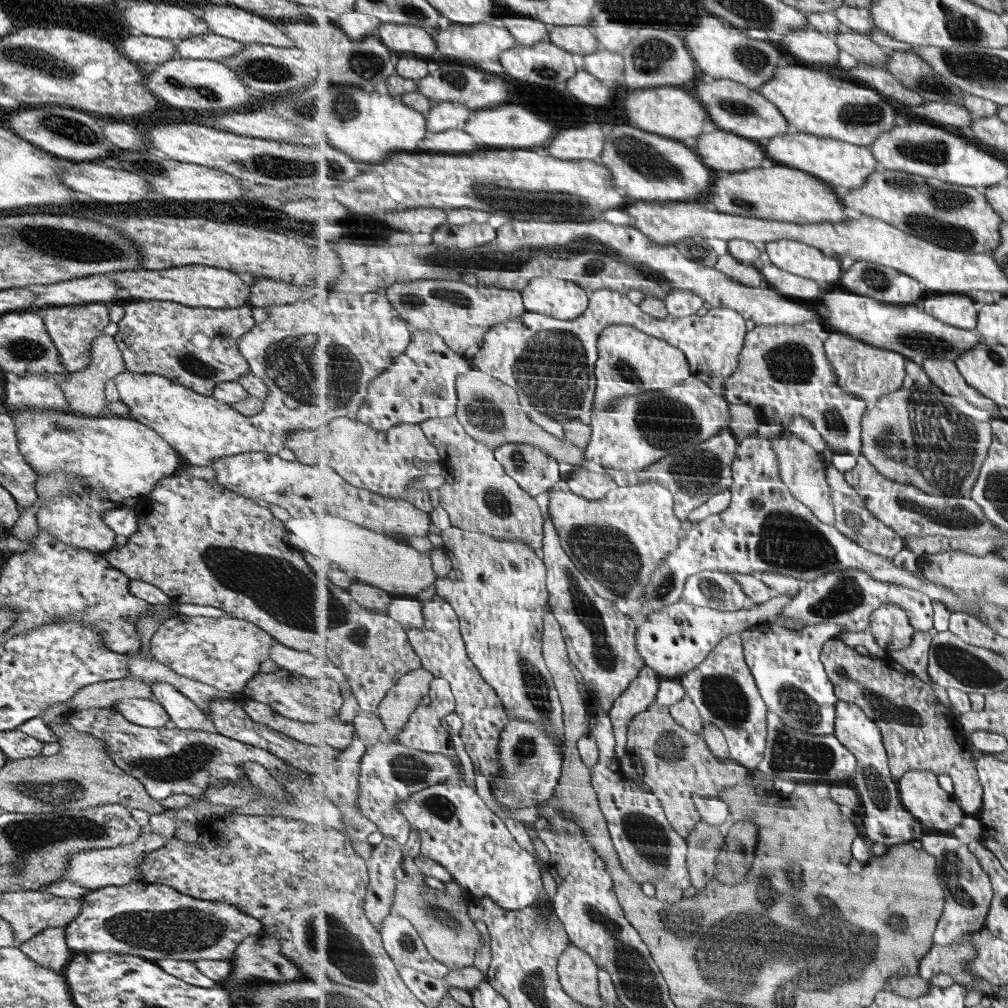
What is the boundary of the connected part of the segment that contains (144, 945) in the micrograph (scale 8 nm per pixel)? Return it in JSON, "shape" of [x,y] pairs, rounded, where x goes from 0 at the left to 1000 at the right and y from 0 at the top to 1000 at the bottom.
{"shape":[[[140,873],[122,879],[104,879],[80,890],[78,907],[63,919],[64,938],[72,944],[106,944],[116,948],[134,948],[145,953],[162,951],[191,953],[201,968],[216,974],[229,966],[231,944],[245,929],[259,925],[258,913],[238,904],[230,897],[197,893],[184,889],[169,879],[143,876]]]}

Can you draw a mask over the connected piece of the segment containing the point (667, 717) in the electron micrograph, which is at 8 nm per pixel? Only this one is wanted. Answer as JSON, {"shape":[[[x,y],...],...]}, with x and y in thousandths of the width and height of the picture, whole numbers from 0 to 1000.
{"shape":[[[654,696],[624,717],[622,749],[629,755],[634,772],[655,791],[668,821],[680,831],[684,831],[686,823],[696,813],[687,790],[713,792],[721,781],[741,773],[744,766],[725,751],[711,752],[696,730],[675,719],[665,707],[665,701]]]}

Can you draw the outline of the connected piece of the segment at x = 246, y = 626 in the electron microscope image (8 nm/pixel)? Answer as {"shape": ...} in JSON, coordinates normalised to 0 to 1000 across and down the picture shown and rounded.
{"shape":[[[182,610],[166,612],[149,633],[148,647],[160,659],[177,670],[214,683],[225,688],[239,687],[242,679],[255,667],[258,659],[266,654],[267,642],[272,638],[262,625],[241,614],[231,612],[202,612],[199,610]]]}

